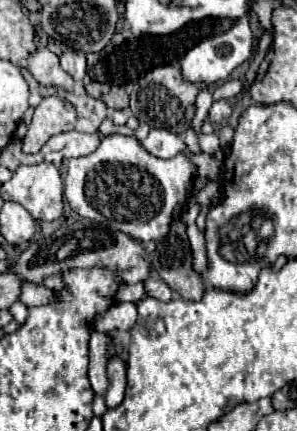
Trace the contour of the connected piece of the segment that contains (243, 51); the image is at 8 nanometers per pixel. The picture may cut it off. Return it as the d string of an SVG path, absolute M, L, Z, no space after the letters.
M237 20L227 32L206 38L181 58L181 74L183 80L191 84L213 84L213 80L227 80L227 76L239 64L249 60L253 54L253 33L249 28L249 20Z

